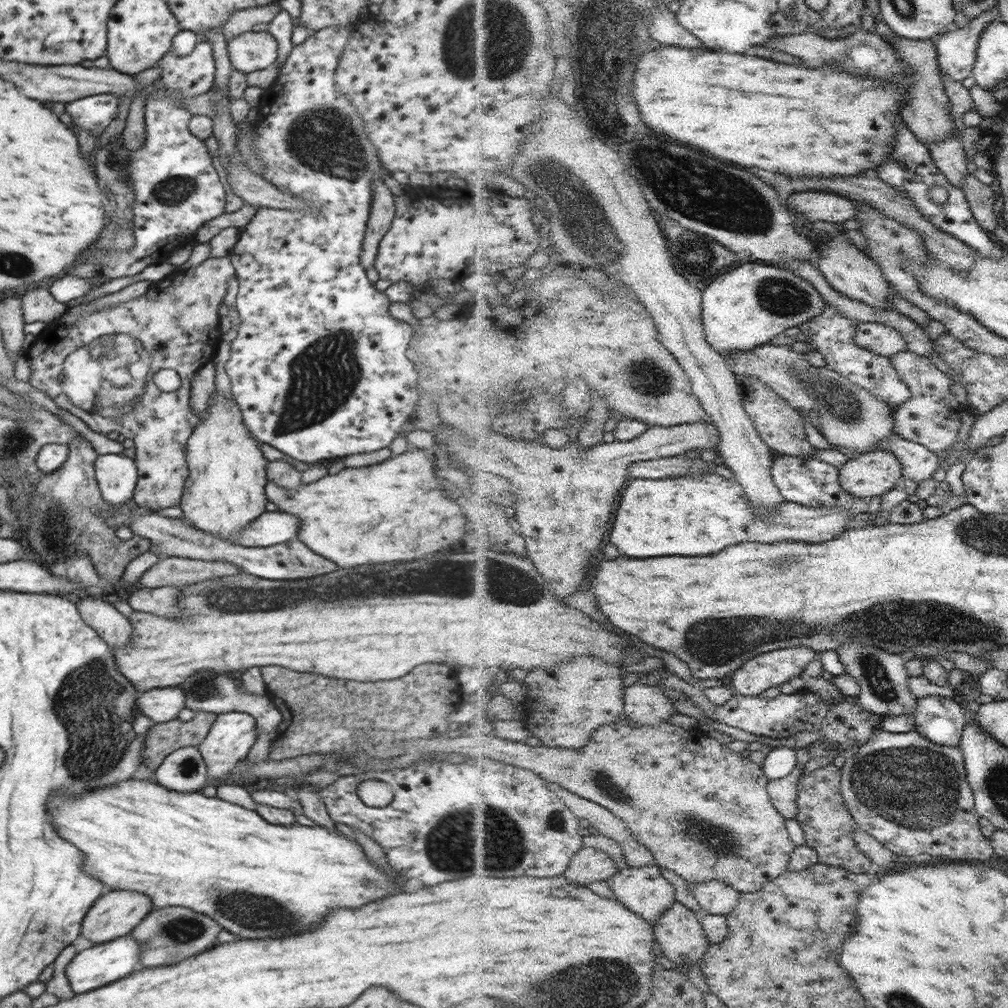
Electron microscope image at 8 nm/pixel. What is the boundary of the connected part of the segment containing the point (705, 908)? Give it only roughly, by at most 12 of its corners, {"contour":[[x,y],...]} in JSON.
{"contour":[[724,880],[694,883],[703,913],[729,916],[743,892]]}

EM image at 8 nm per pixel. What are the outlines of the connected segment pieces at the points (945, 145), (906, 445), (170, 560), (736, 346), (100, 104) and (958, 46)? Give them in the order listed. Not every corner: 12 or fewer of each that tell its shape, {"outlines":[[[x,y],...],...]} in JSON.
{"outlines":[[[956,135],[929,145],[949,181],[964,188],[966,151]],[[900,434],[882,442],[902,461],[905,476],[930,480],[939,454]],[[161,557],[143,588],[182,587],[240,572],[223,560]],[[744,262],[703,292],[728,358],[818,318],[826,301],[790,269]],[[114,94],[65,103],[72,128],[98,138],[117,116]],[[997,6],[936,37],[940,69],[962,82],[972,75],[981,34]]]}

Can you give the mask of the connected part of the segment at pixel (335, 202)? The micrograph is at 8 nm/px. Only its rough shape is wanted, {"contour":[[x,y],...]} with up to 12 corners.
{"contour":[[313,31],[255,127],[225,372],[255,441],[390,446],[414,330],[360,264],[389,173]]}

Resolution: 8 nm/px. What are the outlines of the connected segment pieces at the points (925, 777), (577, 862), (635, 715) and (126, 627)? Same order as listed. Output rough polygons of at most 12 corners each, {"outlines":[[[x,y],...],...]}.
{"outlines":[[[882,731],[842,766],[898,854],[988,860],[961,748]],[[585,847],[567,877],[580,884],[610,882],[621,871],[617,860]],[[660,684],[626,688],[626,716],[662,725],[676,714]],[[73,596],[82,620],[111,649],[130,642],[132,623],[103,599]]]}

